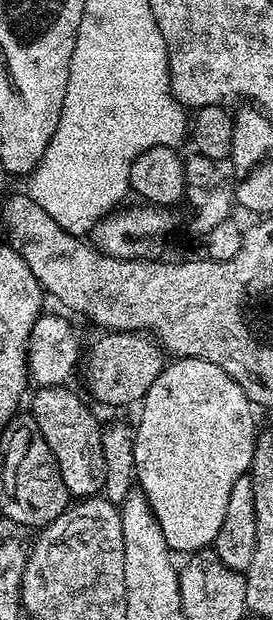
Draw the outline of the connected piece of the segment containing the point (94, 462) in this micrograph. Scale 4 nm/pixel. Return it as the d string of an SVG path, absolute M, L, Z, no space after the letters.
M40 386L32 396L31 423L50 446L52 457L56 459L58 470L62 474L62 482L66 482L69 495L74 498L96 498L104 491L106 482L106 456L102 454L104 436L102 424L96 421L96 416L68 389L68 386Z

